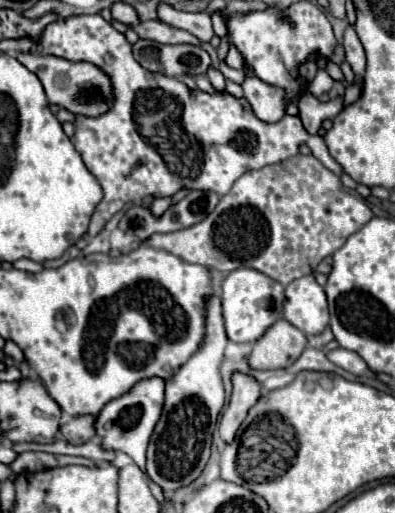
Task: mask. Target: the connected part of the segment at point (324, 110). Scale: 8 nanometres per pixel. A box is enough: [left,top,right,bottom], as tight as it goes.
[297,92,343,134]

